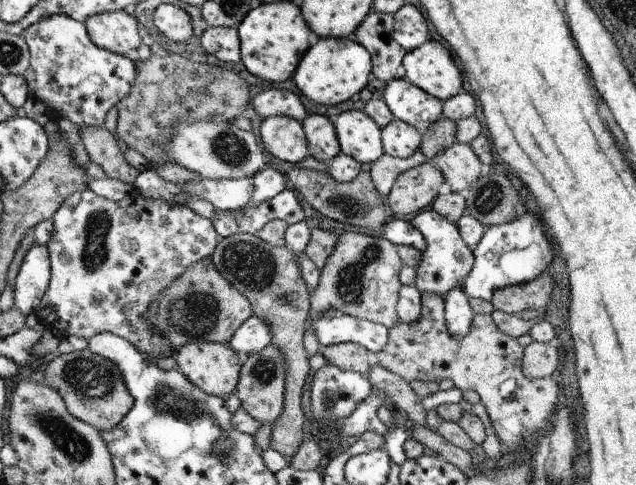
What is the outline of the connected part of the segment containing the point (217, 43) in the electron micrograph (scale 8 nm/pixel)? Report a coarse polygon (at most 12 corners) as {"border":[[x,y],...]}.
{"border":[[213,27],[200,35],[206,53],[241,62],[236,28]]}

